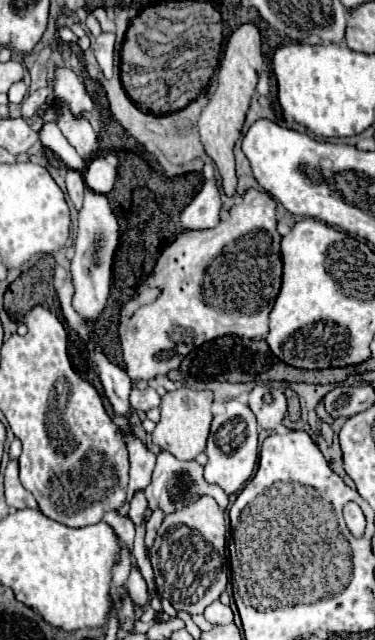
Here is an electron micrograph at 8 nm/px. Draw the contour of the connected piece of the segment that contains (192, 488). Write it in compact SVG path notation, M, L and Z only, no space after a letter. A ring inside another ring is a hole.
M160 450L160 454L156 456L156 468L154 468L154 474L152 474L152 482L146 488L146 492L144 492L146 500L148 500L148 506L158 506L164 514L172 514L172 512L182 510L186 504L196 502L200 496L208 494L208 496L212 496L220 504L220 508L226 508L228 496L222 492L222 488L210 486L204 480L202 472L204 472L204 468L196 460L184 462L184 460L174 458L170 452Z

